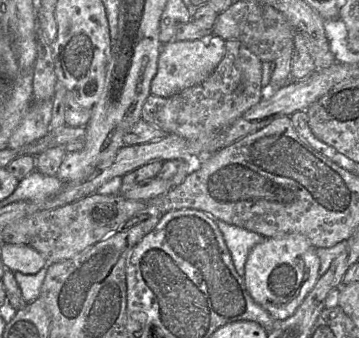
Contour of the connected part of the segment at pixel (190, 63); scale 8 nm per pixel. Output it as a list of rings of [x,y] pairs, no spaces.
[[[212,35],[194,41],[171,41],[162,45],[158,59],[158,69],[151,82],[151,94],[171,97],[186,88],[203,82],[211,75],[225,55],[225,40]]]

